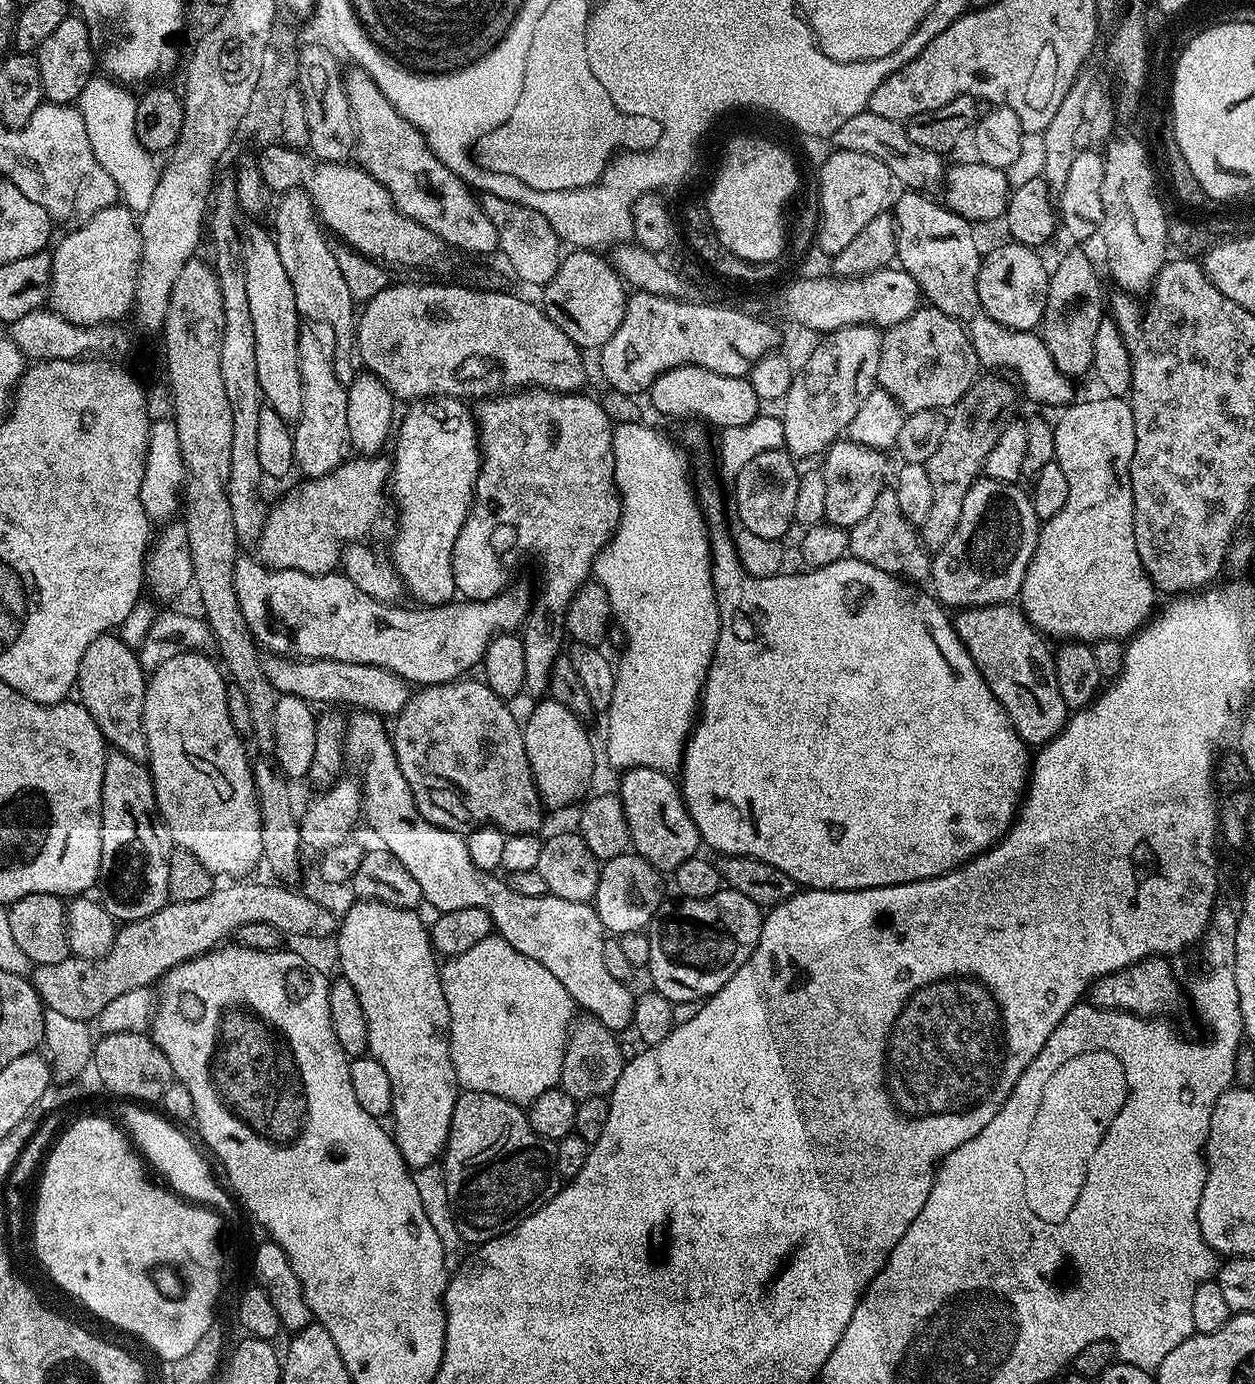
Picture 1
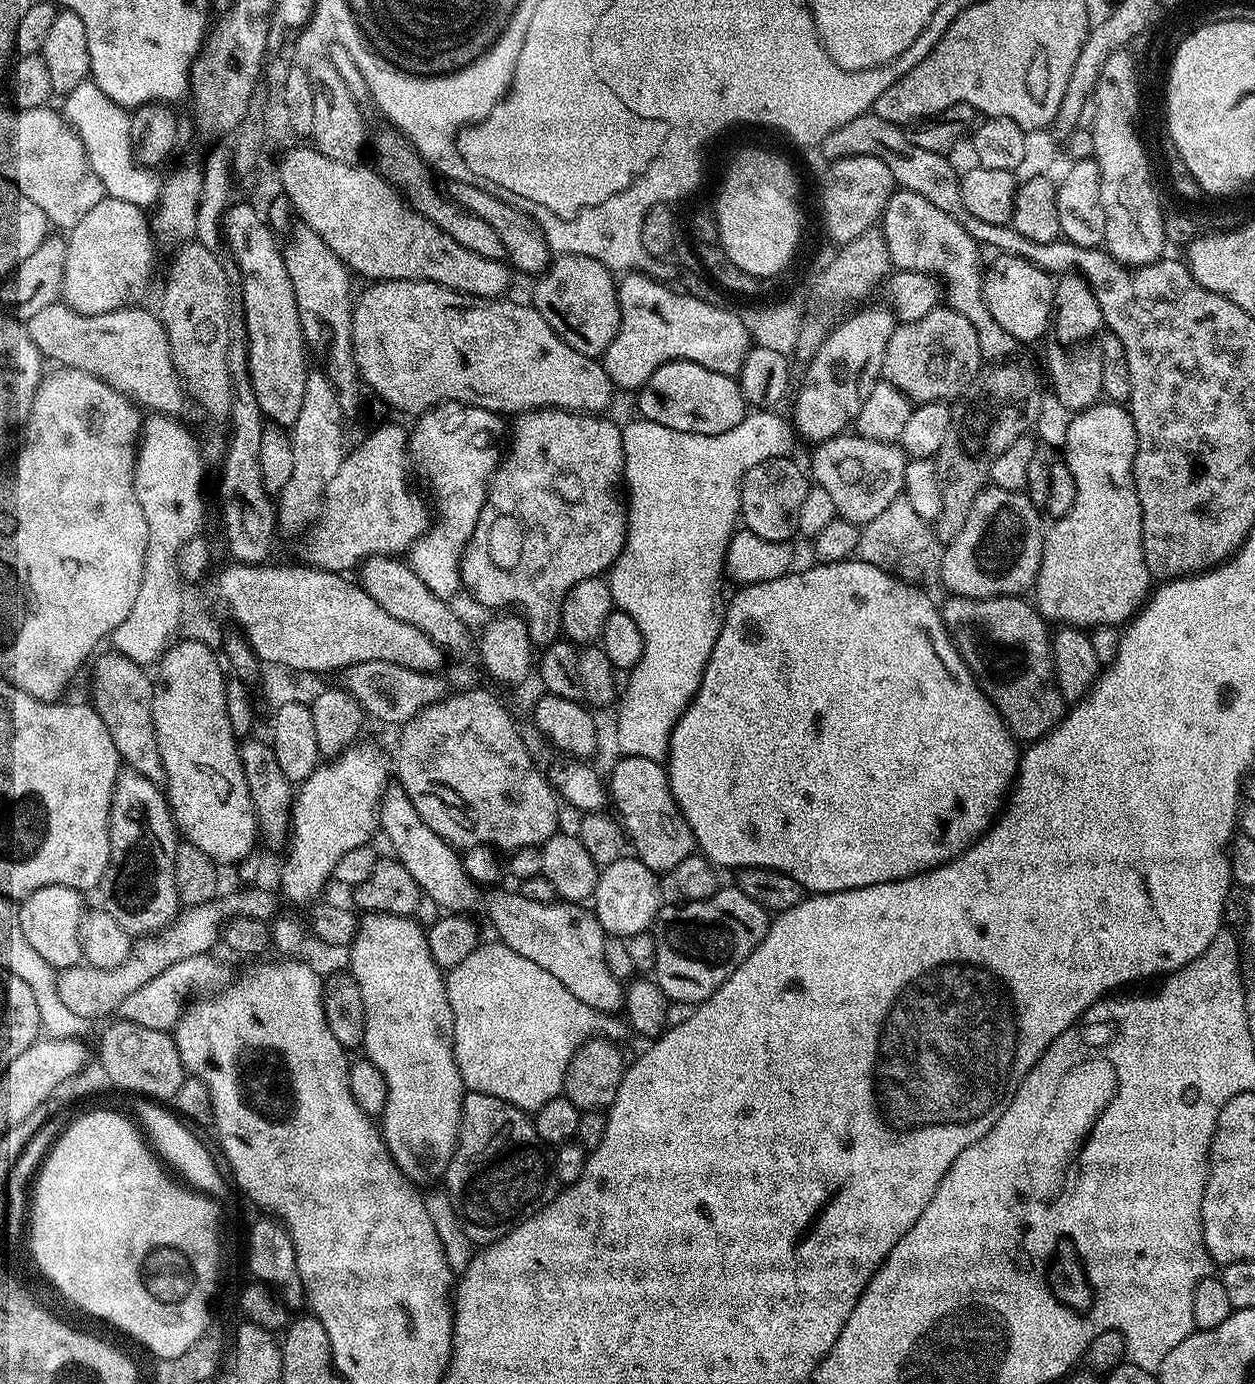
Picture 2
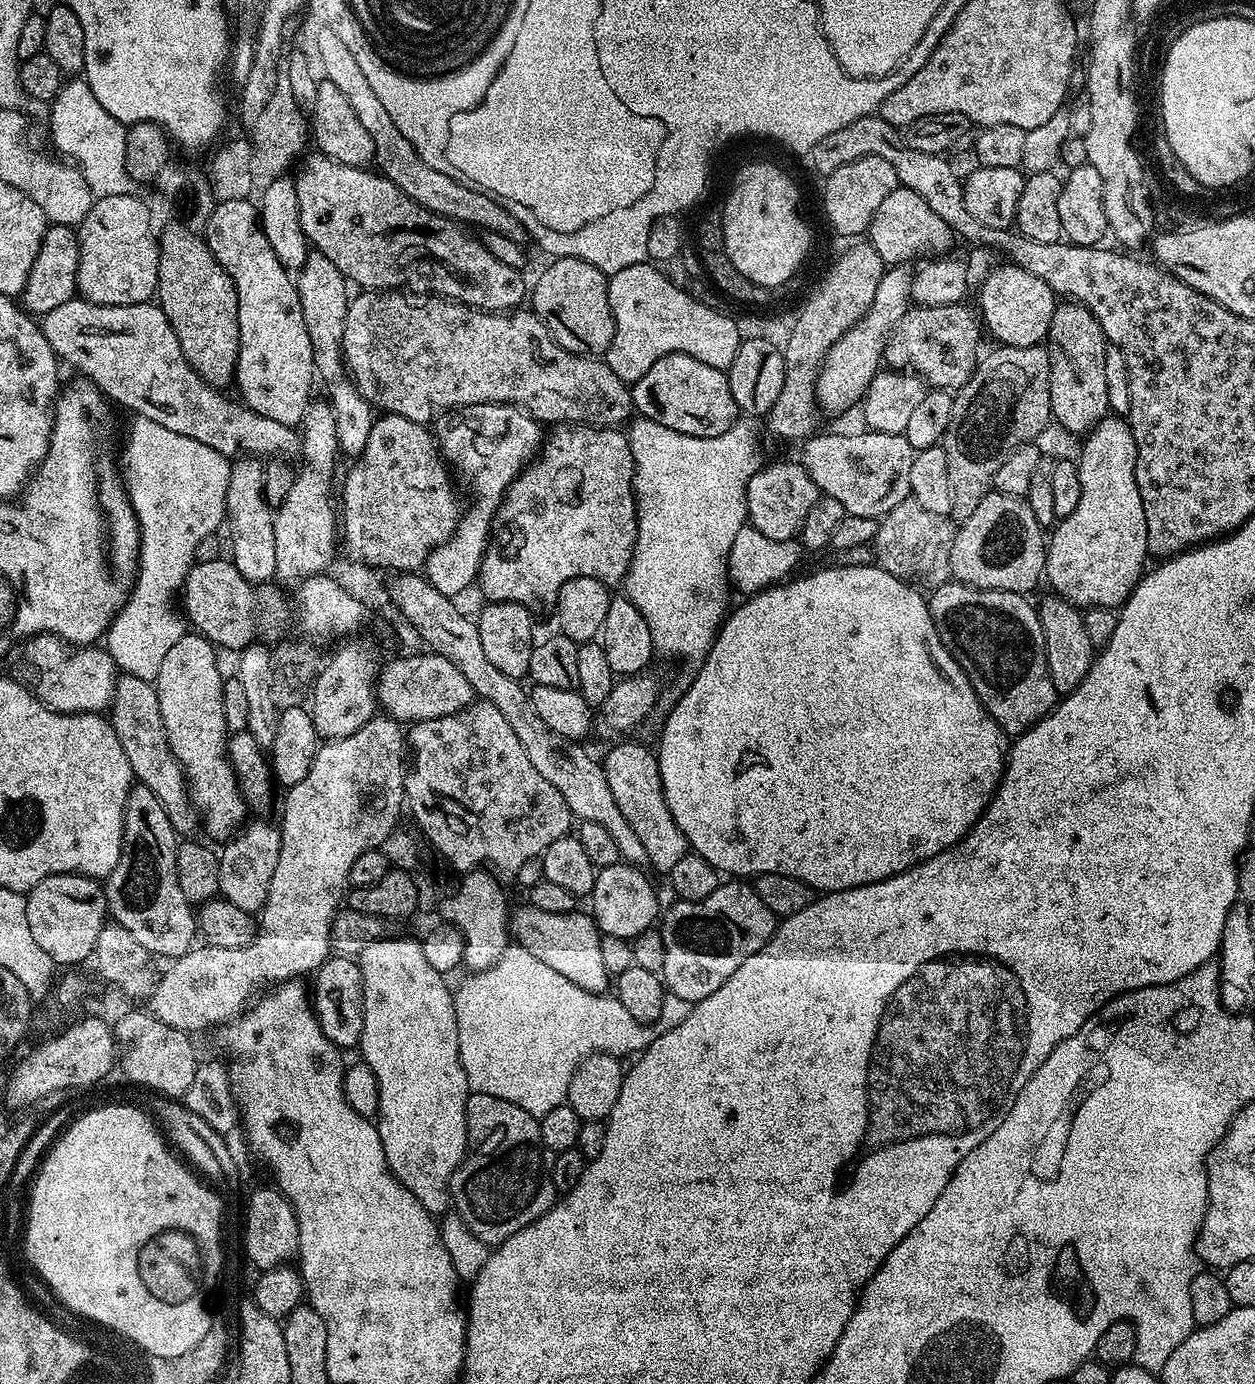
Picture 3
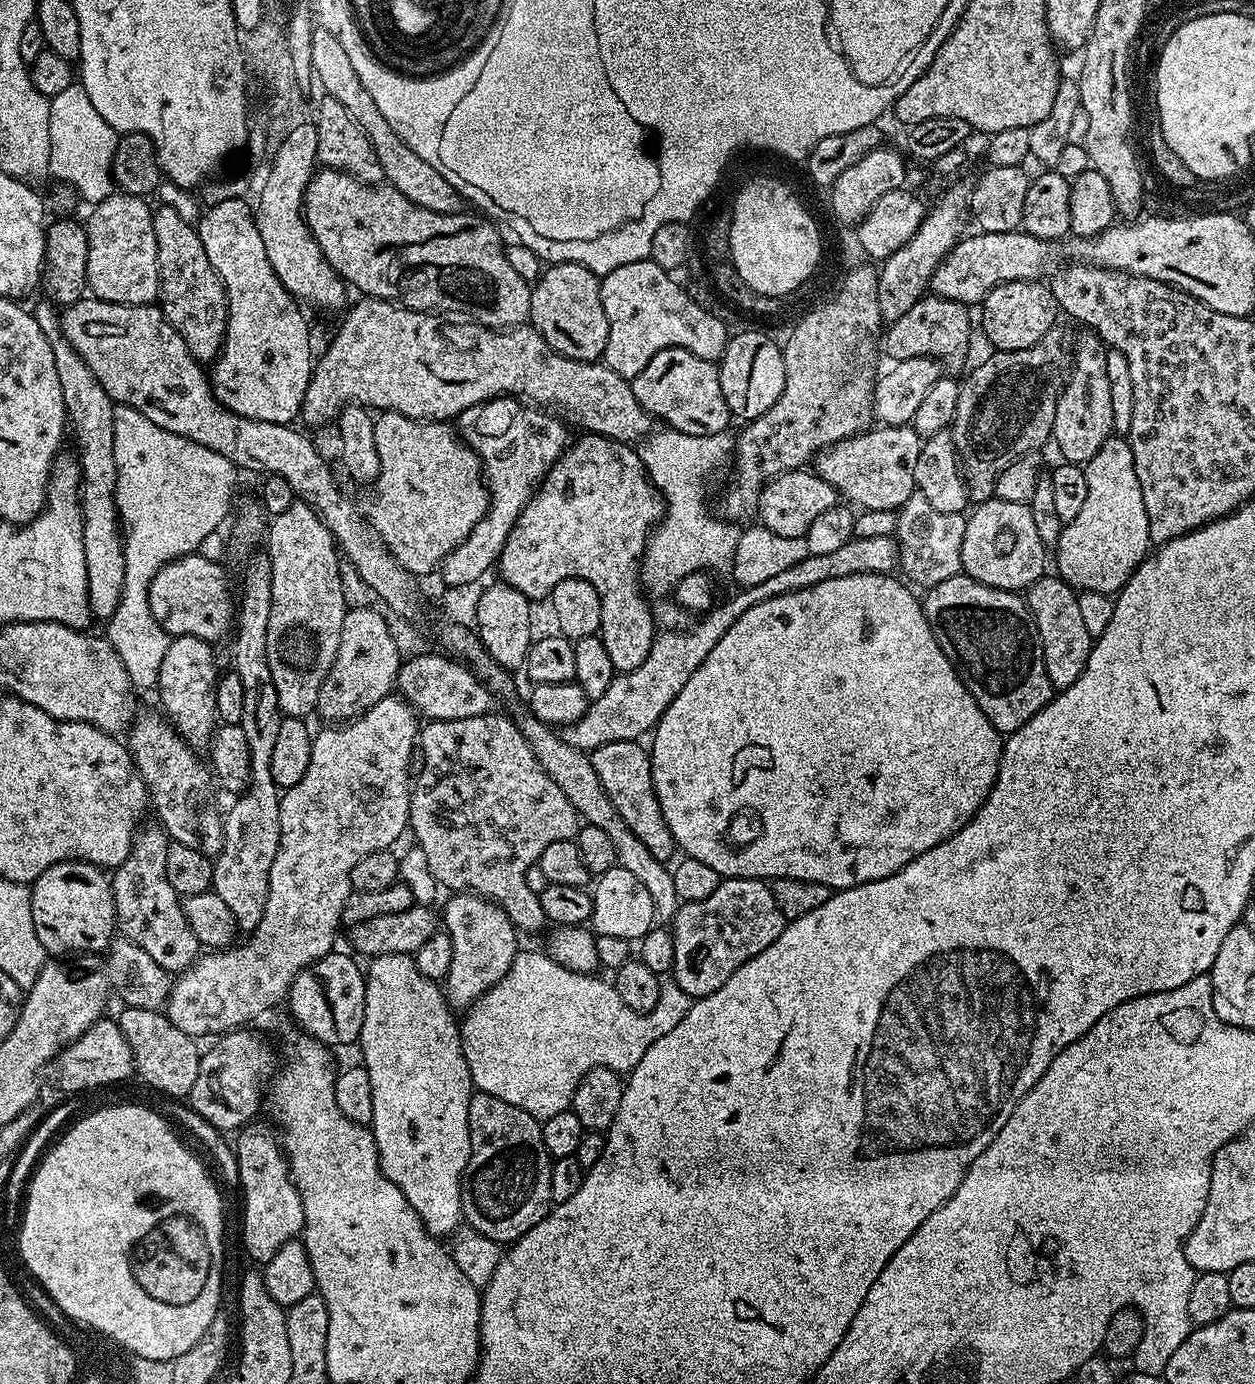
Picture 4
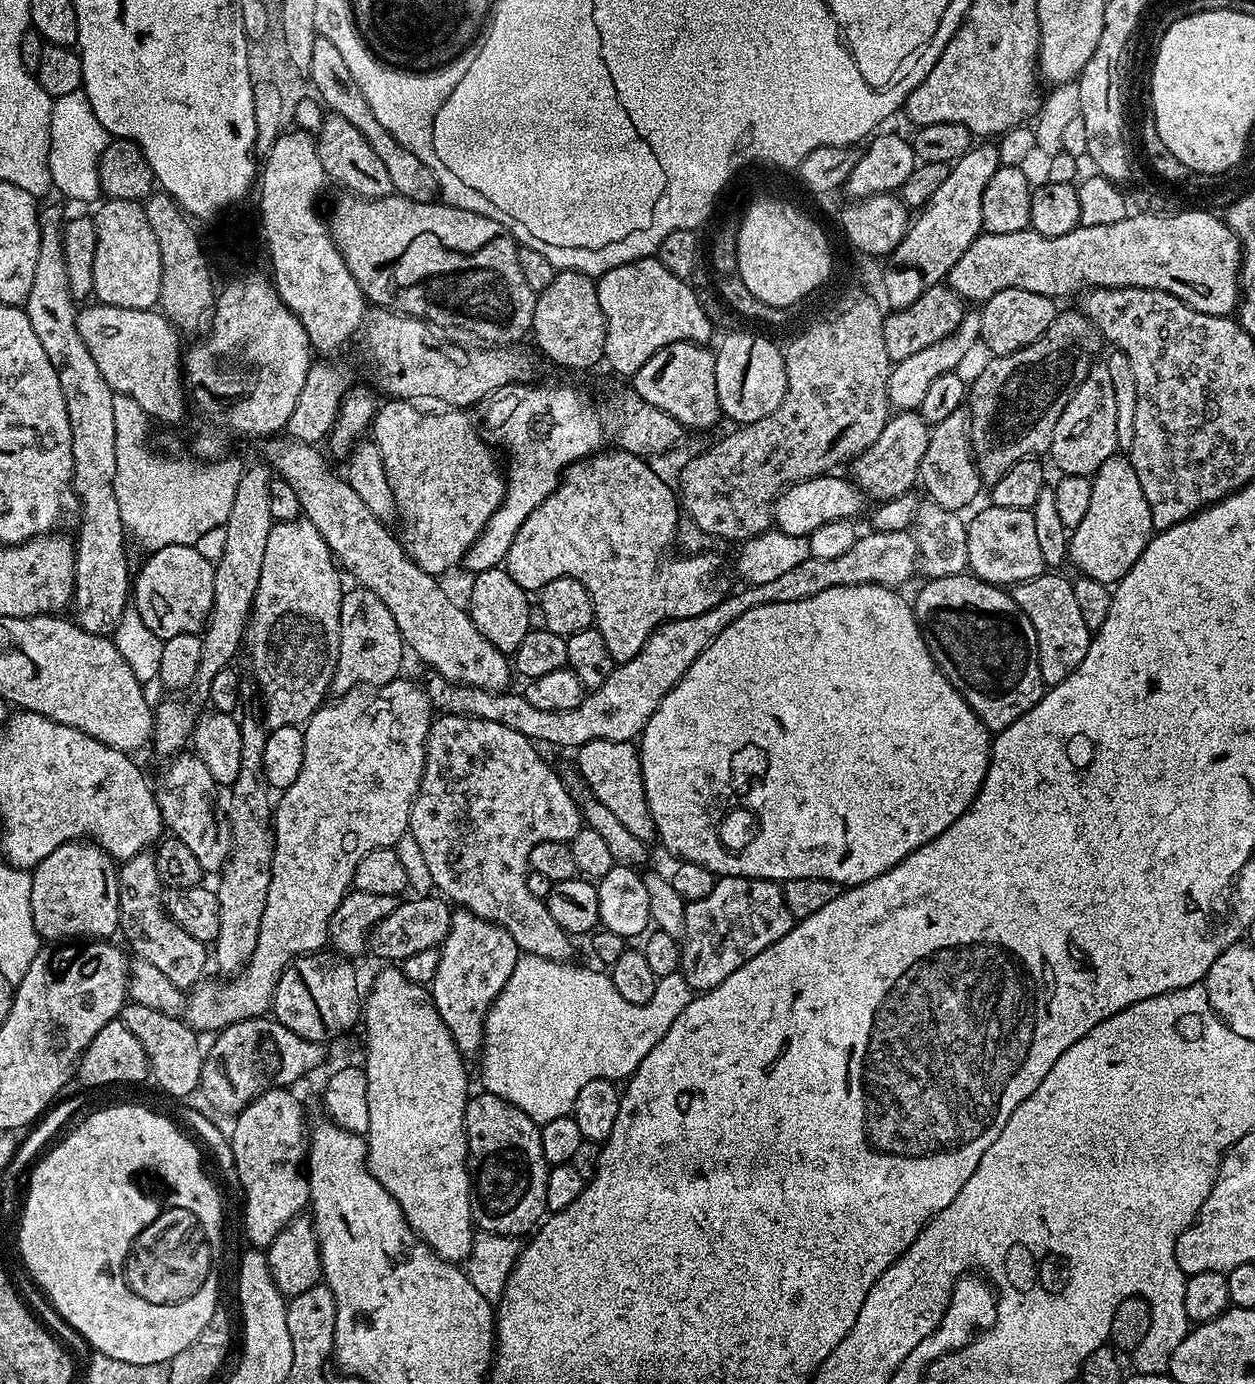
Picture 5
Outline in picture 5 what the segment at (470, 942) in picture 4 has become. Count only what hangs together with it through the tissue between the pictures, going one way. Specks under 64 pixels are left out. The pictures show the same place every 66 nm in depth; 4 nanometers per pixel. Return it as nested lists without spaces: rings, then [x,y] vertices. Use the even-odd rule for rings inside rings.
[[[463,910],[453,911],[452,926],[439,949],[438,974],[434,974],[430,985],[432,1001],[442,1022],[446,1022],[446,1030],[450,1030],[460,1055],[479,1057],[484,1047],[484,1023],[488,1011],[506,986],[510,974],[514,974],[521,950],[502,926]]]

